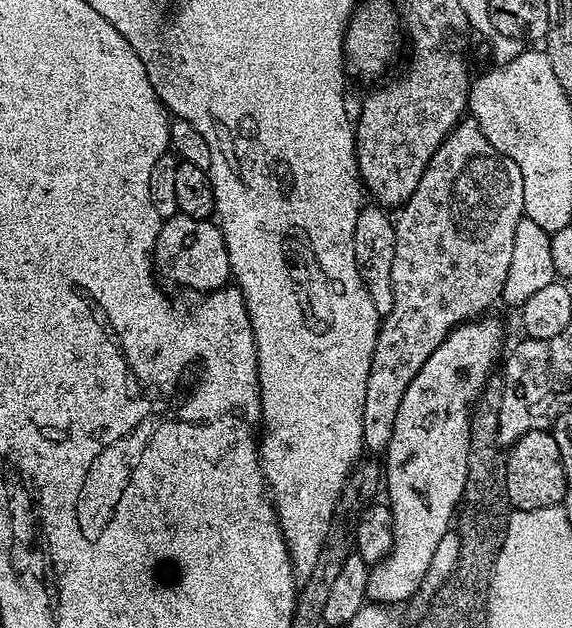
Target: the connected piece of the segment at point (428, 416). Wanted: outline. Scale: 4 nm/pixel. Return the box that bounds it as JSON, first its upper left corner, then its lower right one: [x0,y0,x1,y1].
[365,316,505,603]

